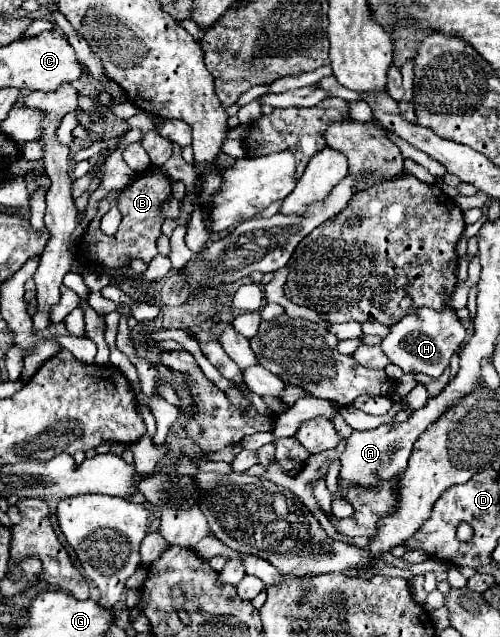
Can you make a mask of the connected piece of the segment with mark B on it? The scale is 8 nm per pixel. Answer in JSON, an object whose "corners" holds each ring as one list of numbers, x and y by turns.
{"corners":[[149,166,149,170,135,174,133,182,127,184,119,196,117,196,117,208,123,214,121,226,115,236,105,236,99,230,101,216,111,208,109,200,101,200,97,208,97,216,87,222,83,236,77,244,77,260,85,268,97,268,97,270,111,270,111,268,123,268,129,266,131,260,139,258,145,264,149,264,157,256,157,236,161,234,161,224,165,220,163,214,163,202,171,196,171,180,159,166]]}

